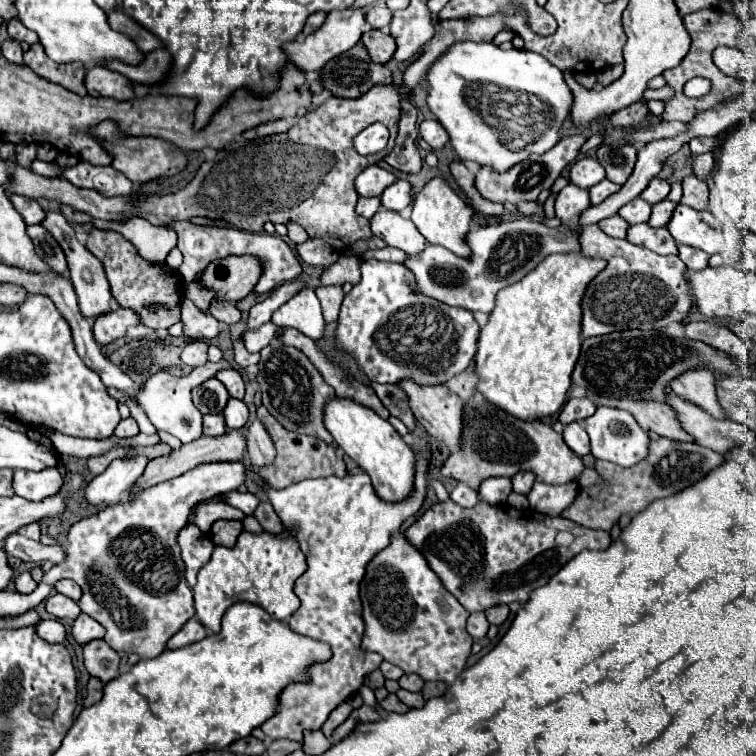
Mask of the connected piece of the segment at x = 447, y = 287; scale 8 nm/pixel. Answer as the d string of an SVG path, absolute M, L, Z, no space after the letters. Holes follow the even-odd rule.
M522 216L518 220L504 220L496 226L486 226L472 230L468 234L468 244L472 248L472 258L460 258L448 252L442 246L426 244L426 248L404 260L404 266L414 274L416 286L424 296L434 300L442 300L448 306L460 306L470 312L486 312L490 314L494 308L494 298L498 290L518 282L524 274L532 272L546 256L558 252L574 252L578 248L578 236L568 228L548 228L536 222L530 216ZM496 254L496 268L494 268Z

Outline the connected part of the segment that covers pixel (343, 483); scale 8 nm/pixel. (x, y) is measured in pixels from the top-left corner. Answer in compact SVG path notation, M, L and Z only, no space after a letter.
M414 446L416 472L414 488L402 502L386 502L376 496L370 476L366 472L348 474L344 478L328 476L318 480L302 480L290 488L274 490L260 482L260 488L268 494L270 504L282 518L284 526L300 544L306 554L308 570L296 580L294 594L300 598L300 608L290 616L288 624L294 632L328 642L332 646L332 660L324 664L314 664L310 668L312 682L290 684L280 698L280 712L266 720L260 728L262 732L276 740L302 740L302 730L320 730L328 714L348 700L364 684L366 676L376 670L382 656L368 654L360 650L360 638L364 632L364 622L360 616L360 580L364 576L366 564L382 548L390 544L390 536L400 528L400 524L416 514L426 496L426 470L430 464L430 446Z

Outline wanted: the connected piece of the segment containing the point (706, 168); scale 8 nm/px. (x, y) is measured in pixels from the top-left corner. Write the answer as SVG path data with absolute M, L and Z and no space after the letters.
M708 152L708 154L700 154L700 156L694 156L694 158L692 158L692 172L694 172L700 180L704 180L715 167L716 159L712 152Z

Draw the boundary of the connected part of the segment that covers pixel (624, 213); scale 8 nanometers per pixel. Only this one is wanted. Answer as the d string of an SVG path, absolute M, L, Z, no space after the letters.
M634 198L632 202L624 204L618 212L628 224L640 224L640 222L648 222L650 214L652 214L652 206L648 202L644 202L642 198Z

